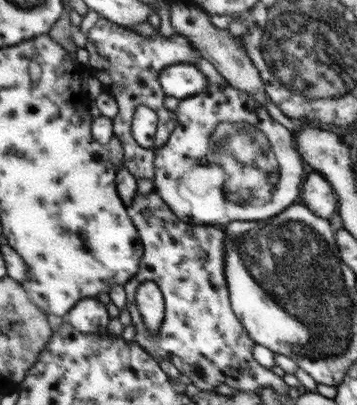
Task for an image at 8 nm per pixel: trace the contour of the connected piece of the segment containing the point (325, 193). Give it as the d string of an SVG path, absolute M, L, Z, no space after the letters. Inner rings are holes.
M309 172L300 193L303 205L321 219L329 219L335 211L334 191L329 182L317 172Z

